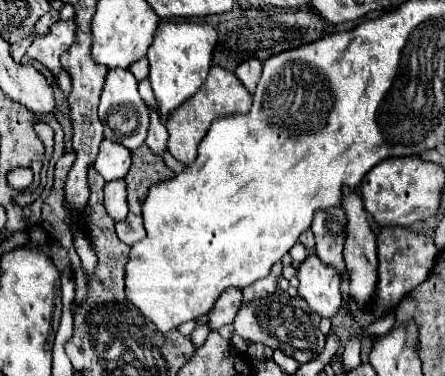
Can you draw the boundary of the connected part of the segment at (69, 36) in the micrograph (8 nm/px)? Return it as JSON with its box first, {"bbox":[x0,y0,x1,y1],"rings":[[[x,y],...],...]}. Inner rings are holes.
{"bbox":[27,19,77,95],"rings":[[[73,19],[57,21],[51,25],[47,35],[37,37],[27,49],[27,55],[31,59],[37,59],[47,69],[51,69],[65,95],[69,95],[71,91],[71,79],[65,67],[61,67],[61,55],[75,43],[75,37],[77,37],[77,23]]]}

